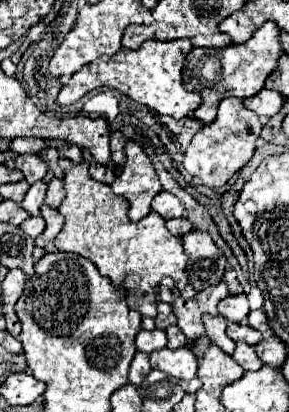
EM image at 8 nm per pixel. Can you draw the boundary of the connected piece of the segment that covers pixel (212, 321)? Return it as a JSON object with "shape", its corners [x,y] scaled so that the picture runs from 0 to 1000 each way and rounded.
{"shape":[[[702,762],[702,786],[709,786],[709,811],[716,811],[716,820],[723,820],[737,835],[751,835],[779,859],[806,859],[813,830],[779,811],[785,777],[779,777],[772,767]]]}

